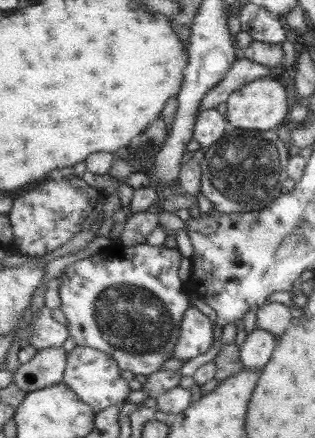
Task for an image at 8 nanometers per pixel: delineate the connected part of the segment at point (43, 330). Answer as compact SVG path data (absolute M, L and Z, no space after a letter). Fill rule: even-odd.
M47 306L40 309L39 315L30 323L28 331L30 332L30 343L37 349L62 347L70 336L68 327L57 322L51 316L51 308Z

